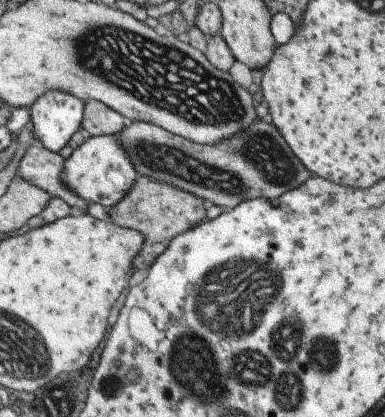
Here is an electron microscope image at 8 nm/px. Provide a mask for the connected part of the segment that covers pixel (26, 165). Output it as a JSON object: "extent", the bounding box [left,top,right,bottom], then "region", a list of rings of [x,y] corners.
{"extent":[16,144,91,214],"region":[[[33,144],[26,149],[16,175],[47,191],[53,198],[64,199],[69,207],[77,206],[83,214],[87,214],[88,204],[91,203],[69,191],[67,185],[61,181],[63,163],[65,159],[59,153],[51,153],[49,149]]]}

